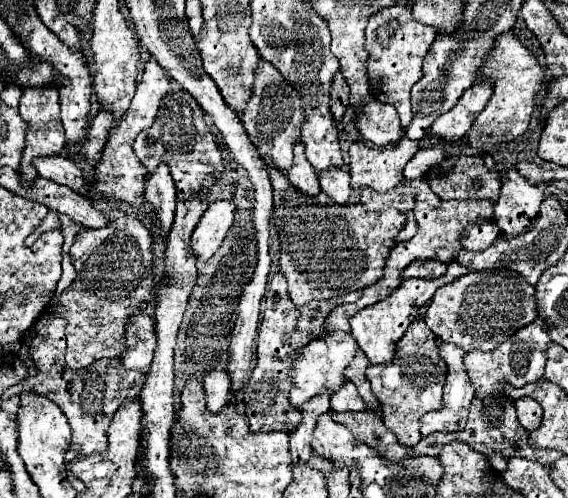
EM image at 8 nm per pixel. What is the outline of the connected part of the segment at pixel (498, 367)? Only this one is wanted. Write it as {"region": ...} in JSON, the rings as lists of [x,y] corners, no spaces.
{"region":[[[534,319],[530,325],[524,329],[516,331],[506,343],[502,343],[494,351],[470,351],[464,357],[466,371],[476,387],[476,393],[480,399],[486,399],[490,403],[490,393],[500,393],[502,395],[502,385],[500,383],[510,383],[514,387],[522,387],[526,383],[538,381],[544,377],[544,365],[546,365],[546,347],[552,343],[548,331],[546,331],[546,321],[544,319]]]}

